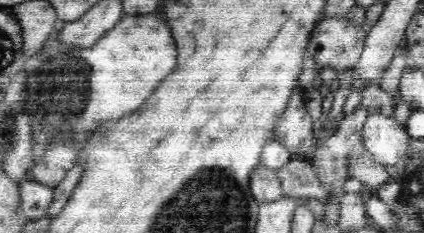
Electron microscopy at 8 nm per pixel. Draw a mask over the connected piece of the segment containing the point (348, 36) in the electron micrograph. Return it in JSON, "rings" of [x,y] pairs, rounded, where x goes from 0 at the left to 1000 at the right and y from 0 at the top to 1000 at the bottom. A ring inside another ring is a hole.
{"rings":[[[795,69],[769,77],[741,137],[726,189],[726,223],[750,249],[750,266],[776,279],[802,309],[811,292],[842,283],[856,223],[861,146],[844,120],[802,86]]]}

